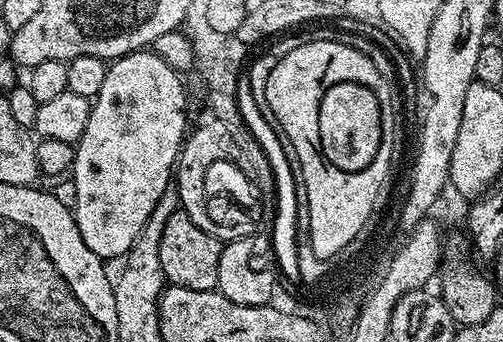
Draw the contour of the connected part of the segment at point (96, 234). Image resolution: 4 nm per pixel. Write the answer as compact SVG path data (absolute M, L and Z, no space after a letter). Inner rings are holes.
M153 50L132 51L108 66L105 85L101 85L91 104L89 125L85 125L85 133L75 149L73 214L85 245L104 261L126 256L145 221L149 221L149 213L153 213L161 193L165 193L172 182L176 160L189 131L187 95L179 79L182 79L180 72L171 68Z

